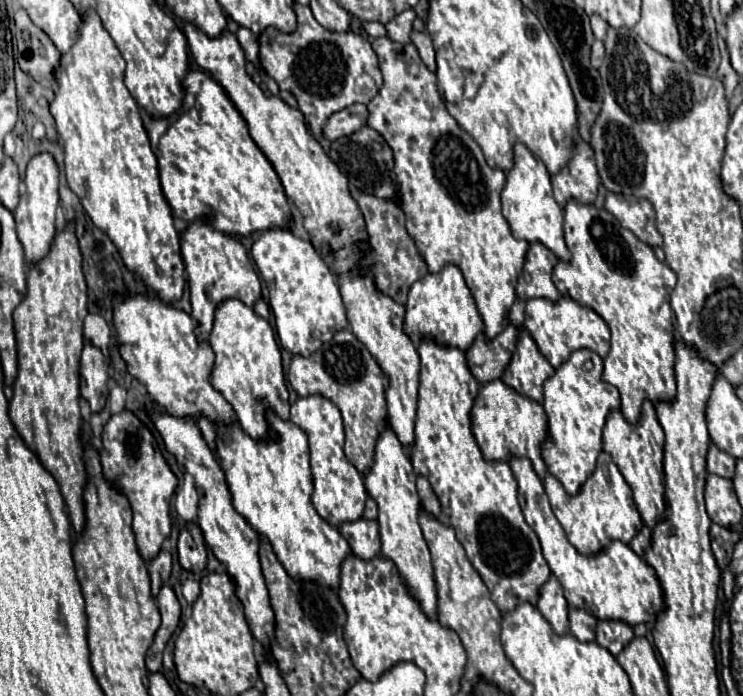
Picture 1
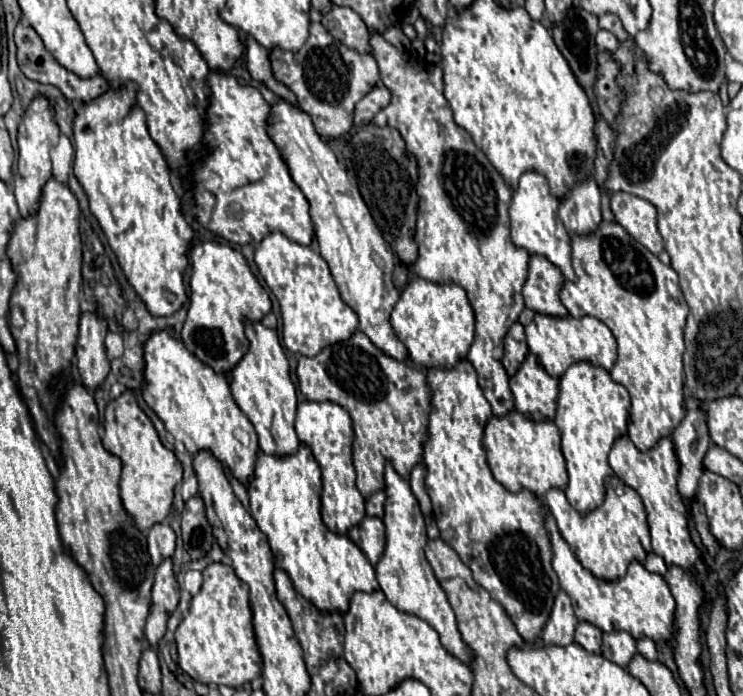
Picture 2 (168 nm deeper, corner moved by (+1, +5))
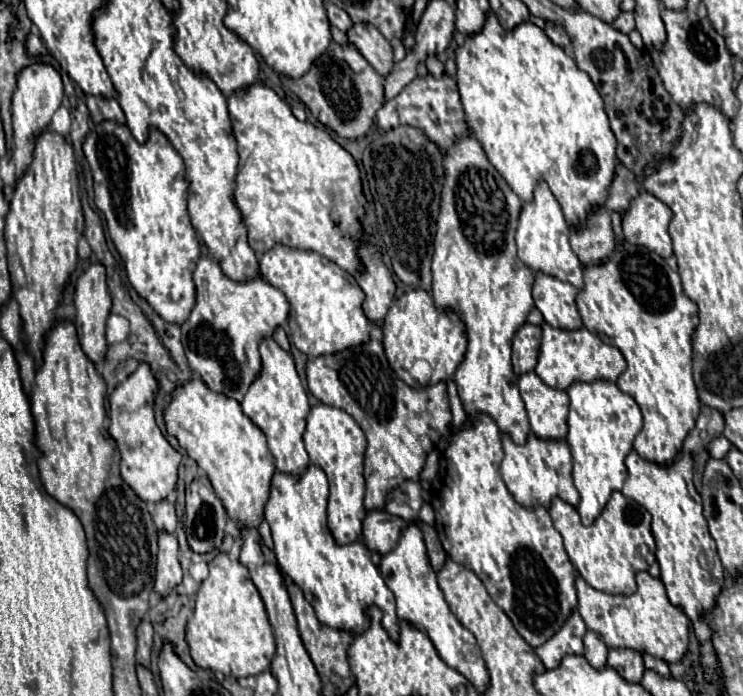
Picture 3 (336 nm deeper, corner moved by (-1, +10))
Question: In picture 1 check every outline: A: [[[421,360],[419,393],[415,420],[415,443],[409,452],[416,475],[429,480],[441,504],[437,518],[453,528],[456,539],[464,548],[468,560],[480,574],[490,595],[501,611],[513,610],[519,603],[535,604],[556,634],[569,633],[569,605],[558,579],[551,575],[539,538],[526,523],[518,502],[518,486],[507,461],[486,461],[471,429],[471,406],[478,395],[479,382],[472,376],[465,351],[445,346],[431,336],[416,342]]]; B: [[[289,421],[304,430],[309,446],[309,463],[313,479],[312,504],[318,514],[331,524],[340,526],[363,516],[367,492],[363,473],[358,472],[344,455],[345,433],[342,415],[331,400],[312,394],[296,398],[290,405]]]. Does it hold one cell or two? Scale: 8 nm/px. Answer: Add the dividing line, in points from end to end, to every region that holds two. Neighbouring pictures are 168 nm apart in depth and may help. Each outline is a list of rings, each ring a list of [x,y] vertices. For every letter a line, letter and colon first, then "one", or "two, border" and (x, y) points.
A: two, border (550, 574), (538, 587), (535, 604)
B: one

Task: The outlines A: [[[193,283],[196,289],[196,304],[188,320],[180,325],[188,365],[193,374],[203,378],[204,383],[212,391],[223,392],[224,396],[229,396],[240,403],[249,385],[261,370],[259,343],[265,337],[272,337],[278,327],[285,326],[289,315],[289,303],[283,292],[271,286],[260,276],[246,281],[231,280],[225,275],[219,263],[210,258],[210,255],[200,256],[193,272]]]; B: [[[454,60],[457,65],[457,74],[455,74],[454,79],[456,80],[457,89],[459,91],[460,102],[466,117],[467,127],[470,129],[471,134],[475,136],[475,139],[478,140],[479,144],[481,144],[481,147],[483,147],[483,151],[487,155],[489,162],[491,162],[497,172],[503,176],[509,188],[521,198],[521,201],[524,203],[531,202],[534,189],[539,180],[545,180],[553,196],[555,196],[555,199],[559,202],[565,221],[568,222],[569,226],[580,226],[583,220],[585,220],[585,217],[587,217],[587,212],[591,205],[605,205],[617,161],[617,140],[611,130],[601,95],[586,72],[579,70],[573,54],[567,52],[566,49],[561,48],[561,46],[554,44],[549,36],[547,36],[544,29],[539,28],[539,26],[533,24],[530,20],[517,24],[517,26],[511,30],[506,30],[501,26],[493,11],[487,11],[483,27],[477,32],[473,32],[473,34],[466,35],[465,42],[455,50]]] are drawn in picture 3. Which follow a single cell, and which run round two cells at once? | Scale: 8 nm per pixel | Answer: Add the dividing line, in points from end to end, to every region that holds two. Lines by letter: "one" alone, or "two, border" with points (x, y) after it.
A: one
B: one

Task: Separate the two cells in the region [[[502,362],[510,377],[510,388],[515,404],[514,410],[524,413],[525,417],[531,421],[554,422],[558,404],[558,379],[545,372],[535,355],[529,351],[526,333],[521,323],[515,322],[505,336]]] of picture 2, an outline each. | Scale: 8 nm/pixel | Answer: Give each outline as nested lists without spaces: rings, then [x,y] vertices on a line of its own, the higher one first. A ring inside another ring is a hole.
[[[515,322],[504,340],[504,357],[502,362],[509,377],[513,377],[513,374],[517,373],[519,366],[525,362],[529,353],[524,326]]]
[[[531,352],[527,355],[525,362],[519,366],[517,373],[510,377],[510,388],[513,392],[514,410],[524,413],[531,421],[554,422],[558,404],[558,379],[545,372]]]

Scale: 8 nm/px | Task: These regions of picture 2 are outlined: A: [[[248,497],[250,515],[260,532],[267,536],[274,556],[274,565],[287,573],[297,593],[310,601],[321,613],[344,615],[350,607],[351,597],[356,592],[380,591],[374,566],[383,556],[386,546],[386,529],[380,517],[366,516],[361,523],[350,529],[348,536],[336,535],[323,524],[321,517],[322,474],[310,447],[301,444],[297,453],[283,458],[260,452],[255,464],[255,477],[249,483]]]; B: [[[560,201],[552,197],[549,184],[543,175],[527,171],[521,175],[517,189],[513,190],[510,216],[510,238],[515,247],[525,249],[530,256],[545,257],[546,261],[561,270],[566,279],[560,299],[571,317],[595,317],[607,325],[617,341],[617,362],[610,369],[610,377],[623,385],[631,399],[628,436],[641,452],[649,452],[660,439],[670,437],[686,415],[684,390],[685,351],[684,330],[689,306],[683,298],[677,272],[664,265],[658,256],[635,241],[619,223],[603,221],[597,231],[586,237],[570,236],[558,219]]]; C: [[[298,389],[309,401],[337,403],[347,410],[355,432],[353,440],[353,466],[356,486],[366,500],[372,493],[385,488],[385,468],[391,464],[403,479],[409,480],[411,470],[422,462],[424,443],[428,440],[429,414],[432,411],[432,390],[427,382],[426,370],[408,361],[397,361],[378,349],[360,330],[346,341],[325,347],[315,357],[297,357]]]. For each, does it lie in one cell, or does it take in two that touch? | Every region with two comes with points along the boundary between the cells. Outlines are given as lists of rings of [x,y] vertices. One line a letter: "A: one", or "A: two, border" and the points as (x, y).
A: two, border (348, 536), (361, 551), (373, 566)
B: two, border (572, 236), (570, 239), (571, 266), (575, 279), (573, 281), (566, 280)
C: one

